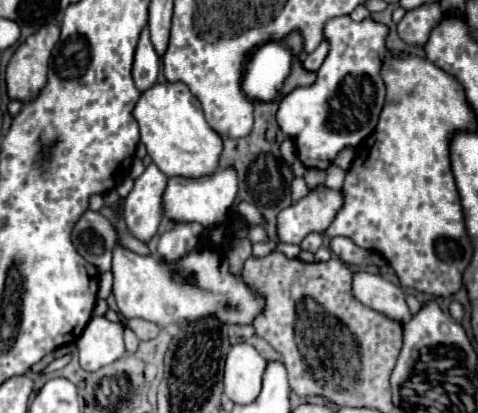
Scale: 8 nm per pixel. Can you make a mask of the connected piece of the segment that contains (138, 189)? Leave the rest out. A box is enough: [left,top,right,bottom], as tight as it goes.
[124,163,168,243]

